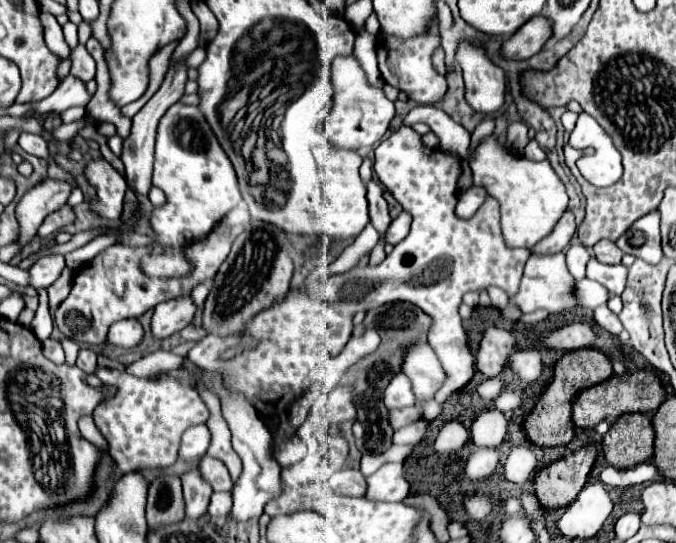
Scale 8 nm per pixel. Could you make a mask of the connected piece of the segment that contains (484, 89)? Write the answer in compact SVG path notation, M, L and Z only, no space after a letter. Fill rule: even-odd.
M462 43L456 59L464 71L466 101L474 111L496 113L506 97L506 73L494 67L482 49Z

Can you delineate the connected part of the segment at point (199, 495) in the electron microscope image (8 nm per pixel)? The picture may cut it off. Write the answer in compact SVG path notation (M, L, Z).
M198 469L184 473L180 479L182 479L182 487L184 487L186 519L192 521L192 519L202 517L210 503L210 495L212 495L210 485L198 475Z

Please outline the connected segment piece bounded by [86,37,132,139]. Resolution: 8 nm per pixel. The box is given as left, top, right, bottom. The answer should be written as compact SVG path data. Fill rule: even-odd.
M94 37L88 39L86 49L96 59L96 83L98 83L98 91L94 93L94 97L90 99L90 103L88 103L86 109L96 119L102 119L106 123L112 123L116 127L118 135L122 139L126 139L128 133L130 133L132 121L122 115L120 107L114 105L114 101L110 101L110 69L106 65L104 49L102 49L102 45Z

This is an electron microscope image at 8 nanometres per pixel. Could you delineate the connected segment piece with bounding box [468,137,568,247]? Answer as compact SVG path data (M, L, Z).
M486 137L468 161L470 167L474 165L474 185L484 187L488 195L500 203L502 235L510 247L534 247L538 241L548 237L548 233L552 233L562 213L566 213L568 195L550 161L530 161L526 157L506 153L494 137Z

